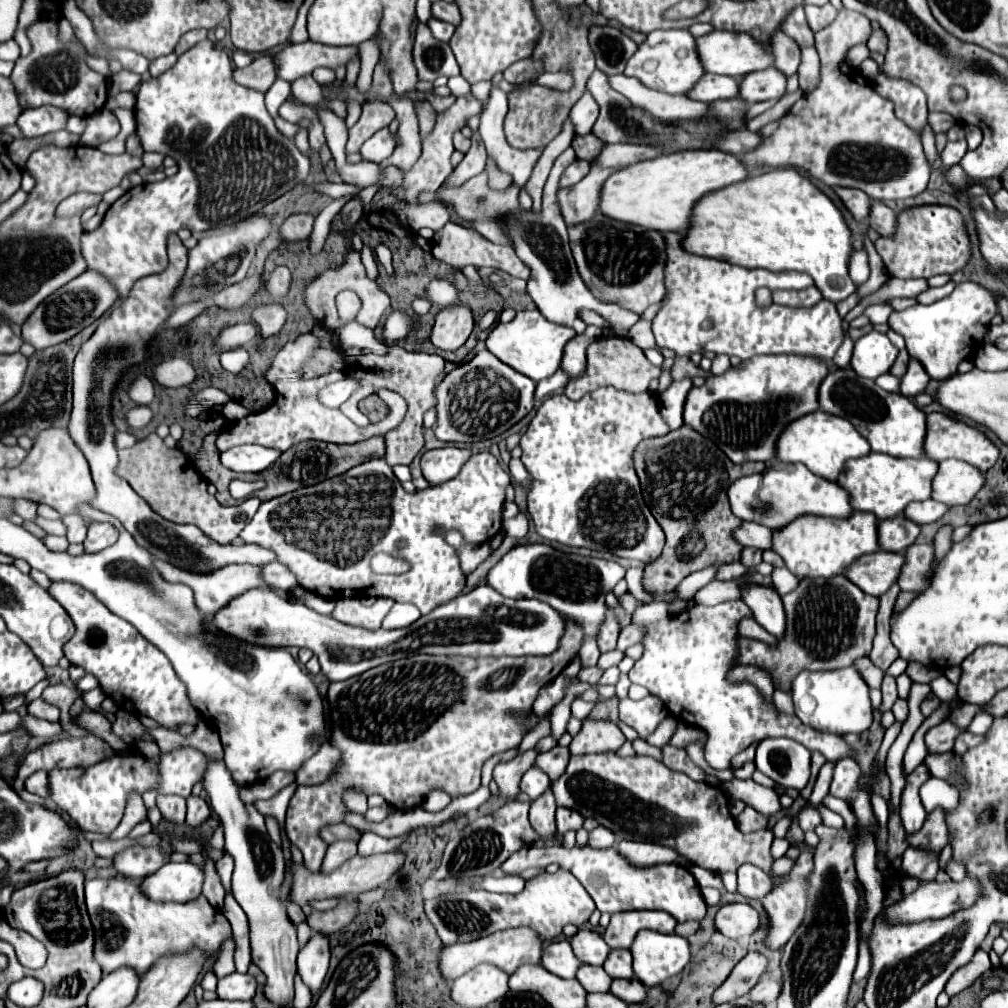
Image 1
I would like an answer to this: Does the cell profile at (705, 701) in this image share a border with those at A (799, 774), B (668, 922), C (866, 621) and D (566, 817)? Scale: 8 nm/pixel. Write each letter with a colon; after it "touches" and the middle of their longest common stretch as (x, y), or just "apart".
A: touches (787, 737)
B: apart
C: touches (738, 650)
D: apart

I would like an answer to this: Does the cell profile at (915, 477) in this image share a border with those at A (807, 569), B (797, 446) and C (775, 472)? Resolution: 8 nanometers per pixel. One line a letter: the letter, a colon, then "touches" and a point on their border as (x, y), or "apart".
A: touches (869, 513)
B: touches (848, 462)
C: touches (849, 494)

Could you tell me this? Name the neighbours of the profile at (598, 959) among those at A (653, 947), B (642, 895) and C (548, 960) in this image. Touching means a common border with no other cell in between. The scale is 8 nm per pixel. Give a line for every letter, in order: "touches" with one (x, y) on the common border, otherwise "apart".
A: apart
B: apart
C: touches (575, 953)

